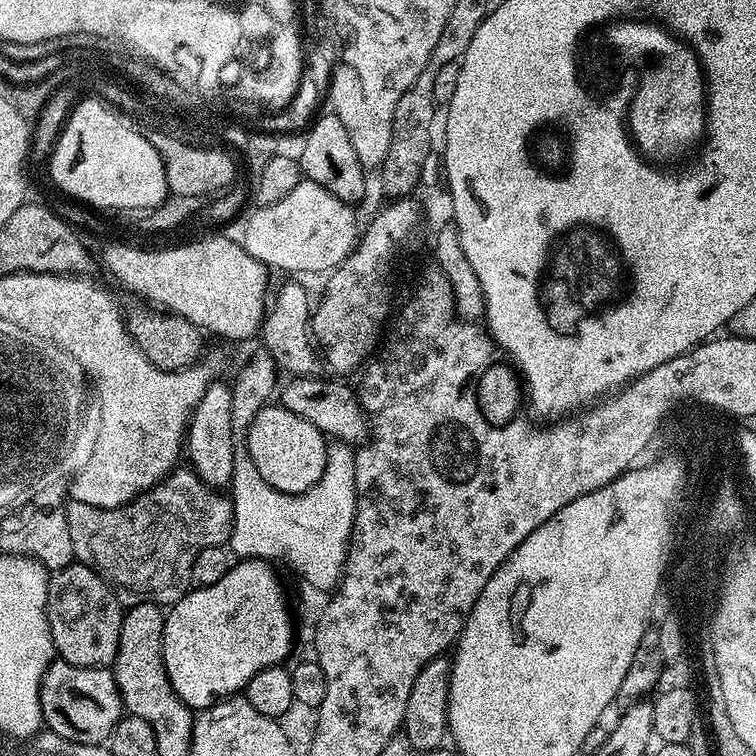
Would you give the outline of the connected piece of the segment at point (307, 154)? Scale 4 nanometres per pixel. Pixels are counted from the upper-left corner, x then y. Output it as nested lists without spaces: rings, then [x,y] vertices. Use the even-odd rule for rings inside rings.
[[[331,115],[318,117],[313,122],[312,129],[307,129],[307,145],[300,160],[300,171],[311,183],[330,190],[334,198],[356,206],[364,199],[366,191],[364,164],[360,161],[360,152],[356,149],[347,126],[340,121],[343,119],[339,115]]]

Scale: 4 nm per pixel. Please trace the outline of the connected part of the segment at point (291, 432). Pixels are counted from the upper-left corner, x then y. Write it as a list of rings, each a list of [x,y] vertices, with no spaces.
[[[265,406],[256,409],[254,422],[248,427],[248,453],[258,466],[258,474],[274,490],[282,490],[290,494],[298,494],[310,490],[314,482],[322,478],[328,461],[329,441],[318,426],[291,413],[281,406]]]

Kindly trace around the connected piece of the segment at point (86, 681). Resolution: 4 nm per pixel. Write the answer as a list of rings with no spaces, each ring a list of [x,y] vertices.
[[[59,658],[53,659],[48,669],[42,674],[40,705],[47,731],[81,746],[103,745],[120,717],[125,715],[124,704],[120,701],[120,691],[111,668],[83,668],[68,664]]]

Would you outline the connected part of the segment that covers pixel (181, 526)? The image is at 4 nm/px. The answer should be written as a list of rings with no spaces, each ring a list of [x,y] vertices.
[[[180,466],[169,472],[150,491],[143,492],[121,508],[103,509],[94,504],[74,501],[64,508],[64,517],[70,530],[73,557],[88,568],[93,568],[107,584],[111,584],[124,606],[145,602],[171,606],[181,600],[192,584],[194,550],[227,545],[232,533],[231,499],[223,491],[202,482],[188,466]]]

